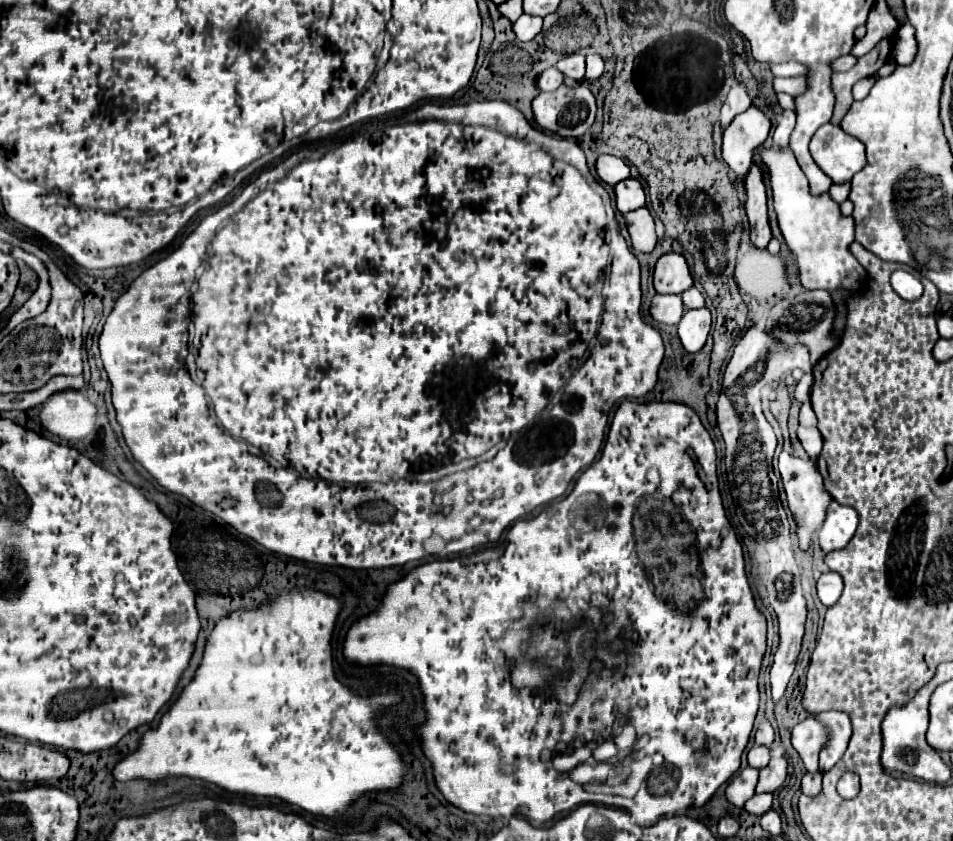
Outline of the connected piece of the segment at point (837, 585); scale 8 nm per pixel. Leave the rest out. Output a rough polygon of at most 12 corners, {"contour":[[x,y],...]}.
{"contour":[[836,572],[822,574],[818,598],[826,608],[842,594],[842,578]]}

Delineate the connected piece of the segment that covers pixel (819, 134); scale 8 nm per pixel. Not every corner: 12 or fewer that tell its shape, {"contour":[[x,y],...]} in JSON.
{"contour":[[832,124],[816,130],[810,152],[834,184],[866,164],[864,144]]}

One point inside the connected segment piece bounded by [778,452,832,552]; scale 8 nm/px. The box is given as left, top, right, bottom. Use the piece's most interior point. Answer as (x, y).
(808, 501)

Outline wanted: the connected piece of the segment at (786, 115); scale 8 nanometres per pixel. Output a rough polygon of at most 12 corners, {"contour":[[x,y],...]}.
{"contour":[[784,110],[774,130],[774,144],[788,148],[796,114]]}

